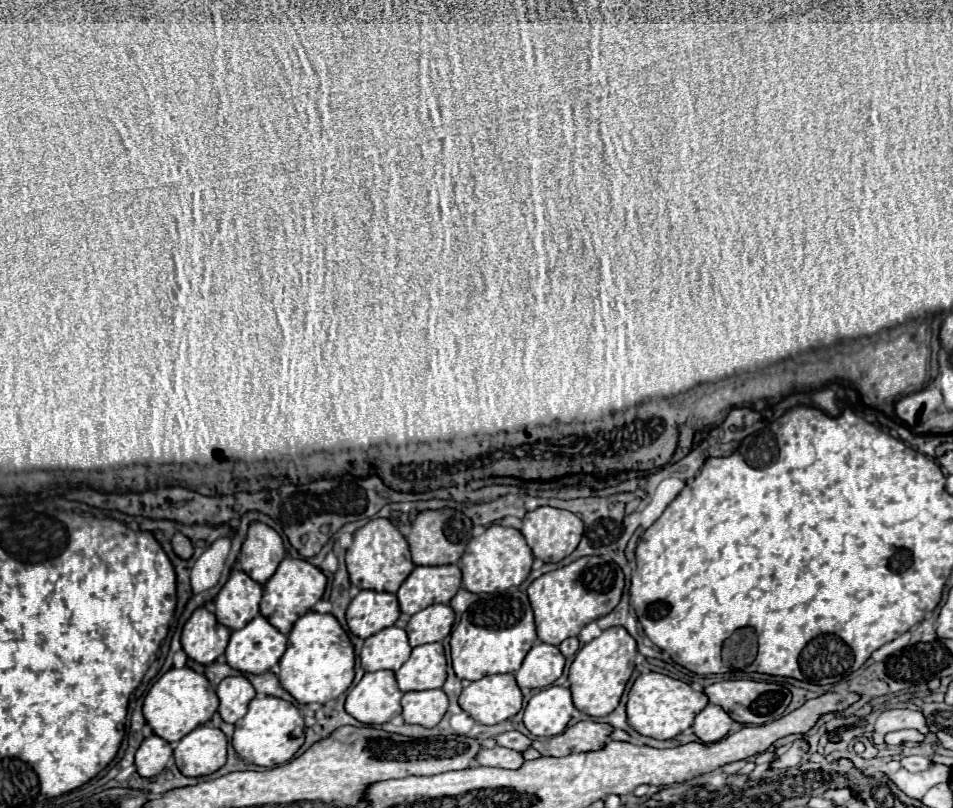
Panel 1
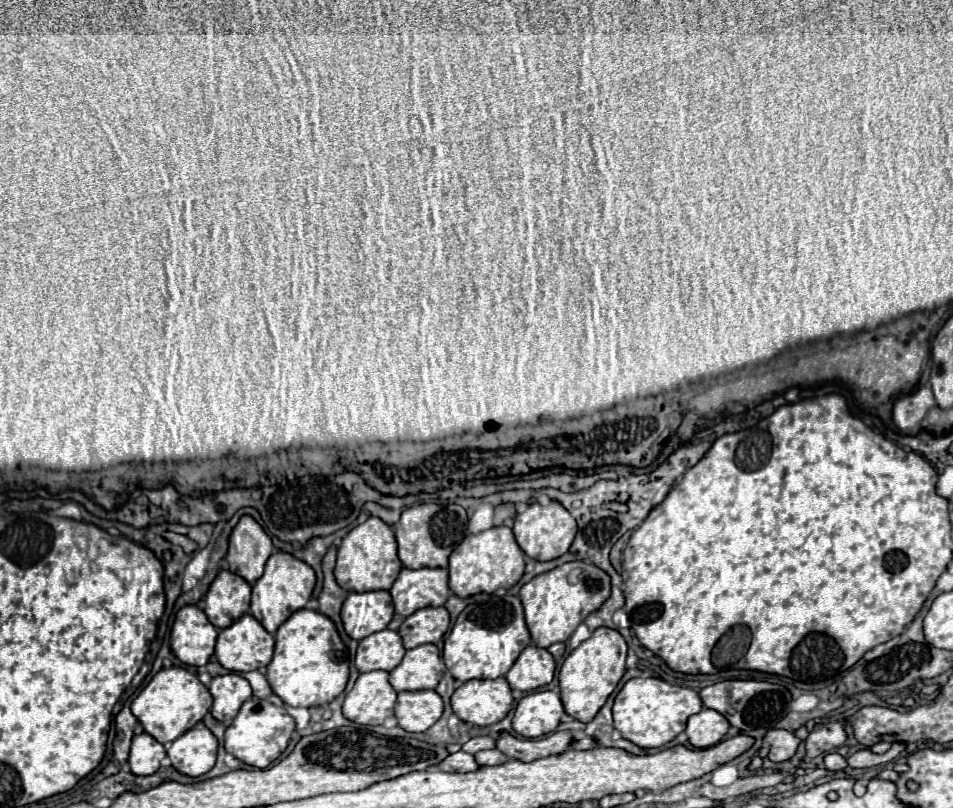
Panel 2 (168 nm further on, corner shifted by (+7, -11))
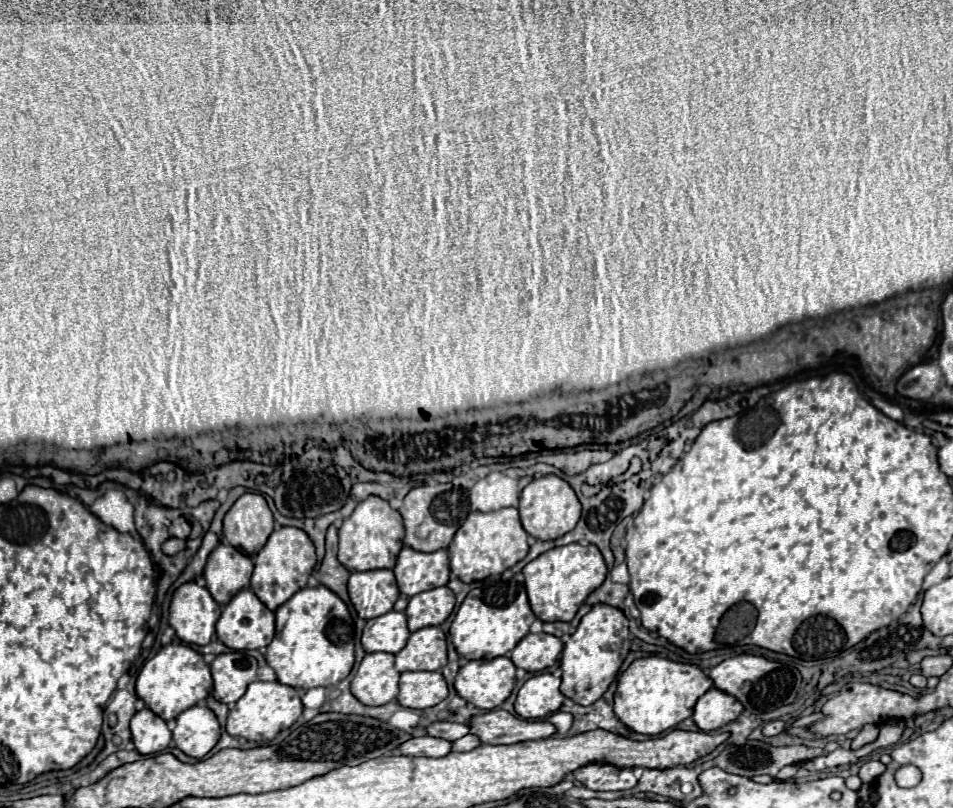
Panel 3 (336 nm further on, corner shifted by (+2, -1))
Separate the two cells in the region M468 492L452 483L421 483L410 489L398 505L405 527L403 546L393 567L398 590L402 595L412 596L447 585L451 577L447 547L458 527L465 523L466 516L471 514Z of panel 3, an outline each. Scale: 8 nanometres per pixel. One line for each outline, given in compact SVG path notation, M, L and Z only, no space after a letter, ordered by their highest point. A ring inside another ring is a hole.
M421 483L410 489L401 499L402 507L398 505L405 527L403 544L416 551L430 553L449 547L450 541L458 527L465 523L466 516L471 514L468 492L452 483L436 483L427 485Z
M403 544L393 572L398 590L409 598L422 591L447 585L451 577L447 548L424 553Z

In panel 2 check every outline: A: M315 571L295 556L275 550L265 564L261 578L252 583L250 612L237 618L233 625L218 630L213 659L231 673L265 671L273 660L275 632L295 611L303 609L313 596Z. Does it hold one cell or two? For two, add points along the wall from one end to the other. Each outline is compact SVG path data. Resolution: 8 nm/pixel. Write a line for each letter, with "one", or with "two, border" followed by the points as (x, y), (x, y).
A: two, border (249, 613), (261, 624), (273, 634)

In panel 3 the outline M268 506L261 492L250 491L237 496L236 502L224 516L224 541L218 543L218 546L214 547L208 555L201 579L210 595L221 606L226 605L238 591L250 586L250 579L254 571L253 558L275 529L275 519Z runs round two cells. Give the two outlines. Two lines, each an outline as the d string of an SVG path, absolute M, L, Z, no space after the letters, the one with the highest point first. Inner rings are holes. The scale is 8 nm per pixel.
M261 492L237 496L223 519L224 541L254 557L275 529L275 519L268 506Z
M225 541L210 552L201 581L218 604L226 605L238 591L249 588L253 558Z

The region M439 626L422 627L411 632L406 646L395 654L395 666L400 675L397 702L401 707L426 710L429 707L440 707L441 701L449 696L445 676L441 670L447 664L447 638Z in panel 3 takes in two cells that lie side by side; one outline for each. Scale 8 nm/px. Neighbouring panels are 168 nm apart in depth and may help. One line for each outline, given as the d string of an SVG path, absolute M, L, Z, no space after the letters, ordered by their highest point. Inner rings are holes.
M439 626L411 632L406 646L395 654L395 666L404 671L439 671L447 664L447 638Z
M404 671L399 679L399 693L397 702L401 707L415 709L419 711L426 710L429 707L440 707L441 701L449 696L449 689L445 676L439 671Z

